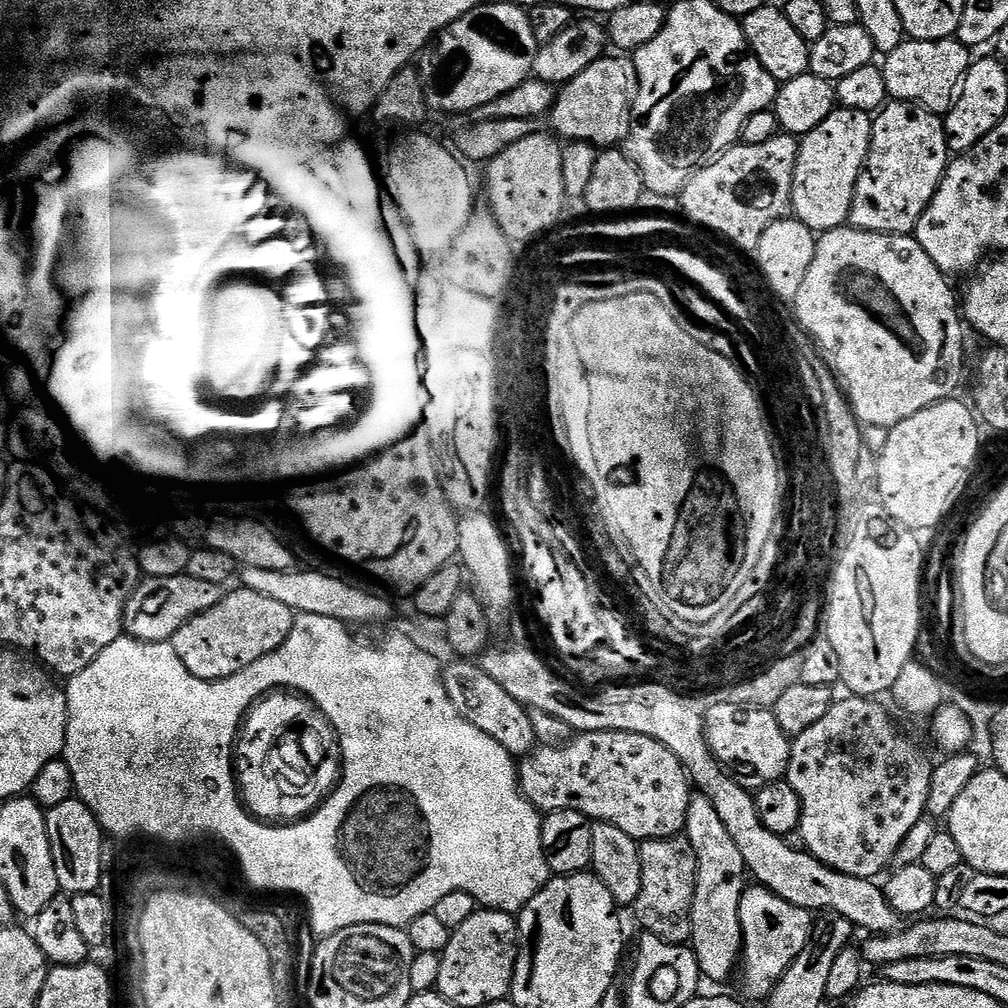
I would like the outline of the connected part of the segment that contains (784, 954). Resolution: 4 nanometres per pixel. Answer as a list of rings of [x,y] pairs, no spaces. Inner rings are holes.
[[[759,886],[745,887],[740,903],[740,925],[744,935],[744,951],[742,953],[742,972],[739,995],[745,1001],[768,999],[774,986],[784,977],[786,970],[802,954],[802,950],[812,937],[813,913],[802,906],[794,906],[786,902],[786,898],[778,898],[769,888]]]

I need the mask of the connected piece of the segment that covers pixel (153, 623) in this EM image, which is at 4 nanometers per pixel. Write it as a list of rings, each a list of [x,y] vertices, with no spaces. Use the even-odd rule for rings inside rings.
[[[187,574],[170,578],[150,576],[141,579],[124,607],[123,631],[134,641],[163,645],[171,641],[181,626],[198,614],[213,608],[225,594],[225,589],[221,585],[214,582],[198,582]]]

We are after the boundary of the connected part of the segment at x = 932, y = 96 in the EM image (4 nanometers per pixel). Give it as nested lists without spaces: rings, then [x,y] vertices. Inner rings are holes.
[[[906,38],[894,51],[887,53],[882,67],[886,74],[889,97],[898,100],[912,100],[915,104],[924,104],[934,112],[947,114],[952,107],[962,98],[962,90],[966,82],[966,74],[970,70],[973,53],[968,45],[960,43],[959,39],[949,38],[947,40],[914,40]]]

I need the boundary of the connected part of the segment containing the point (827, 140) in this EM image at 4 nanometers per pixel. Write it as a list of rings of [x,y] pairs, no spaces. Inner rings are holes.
[[[843,106],[807,133],[802,144],[802,192],[804,188],[817,229],[842,228],[849,223],[856,190],[872,150],[873,133],[874,120],[869,113]]]

